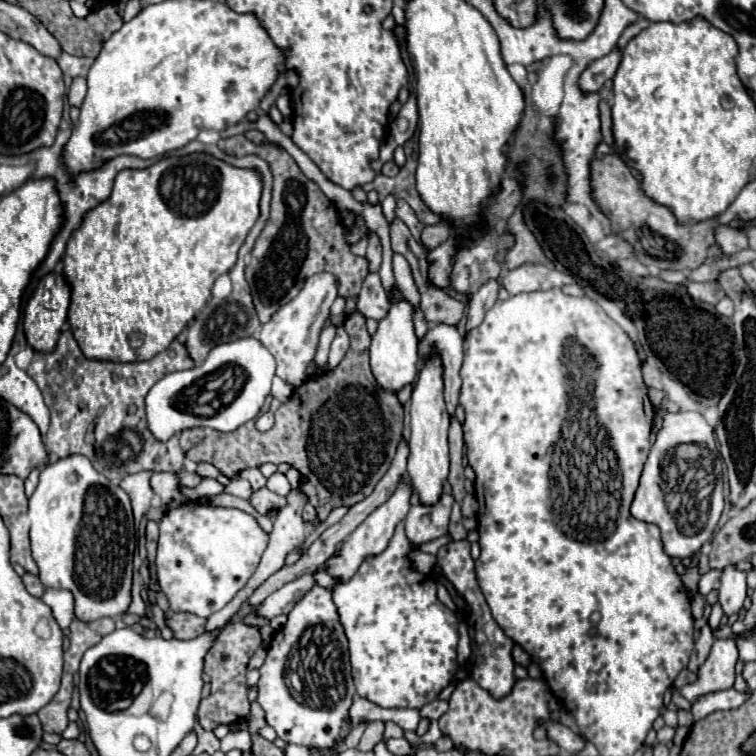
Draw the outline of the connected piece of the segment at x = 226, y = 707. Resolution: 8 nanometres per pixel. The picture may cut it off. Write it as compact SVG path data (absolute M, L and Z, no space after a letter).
M228 623L220 635L216 637L214 645L204 657L204 673L210 677L212 691L206 699L200 701L198 717L204 729L214 729L218 725L232 725L240 723L250 713L250 701L246 691L246 665L248 659L254 655L254 651L260 647L262 639L258 633L258 627L250 627L244 623Z

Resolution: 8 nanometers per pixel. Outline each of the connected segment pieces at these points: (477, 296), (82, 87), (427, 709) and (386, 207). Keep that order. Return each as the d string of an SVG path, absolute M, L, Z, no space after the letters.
M486 281L474 295L470 301L470 311L468 311L468 323L466 329L470 331L472 327L478 327L486 315L486 311L494 305L494 301L498 299L498 283L492 285L492 281Z
M76 77L70 85L70 91L68 91L68 103L72 107L80 107L82 101L84 101L84 95L86 95L86 79L84 77Z
M432 701L432 703L426 703L422 709L420 709L420 715L422 717L428 717L428 719L440 719L444 713L448 711L448 701Z
M390 195L390 197L386 197L380 205L382 205L382 213L384 213L386 221L388 221L388 223L392 223L392 221L394 221L394 217L396 217L396 213L394 213L394 211L396 211L396 197L392 197L392 195Z

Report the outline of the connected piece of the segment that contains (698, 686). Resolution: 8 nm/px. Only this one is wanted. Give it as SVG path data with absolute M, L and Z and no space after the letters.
M716 639L708 659L700 665L694 683L680 687L680 695L688 701L698 701L702 695L732 689L734 665L738 661L738 645L734 639Z

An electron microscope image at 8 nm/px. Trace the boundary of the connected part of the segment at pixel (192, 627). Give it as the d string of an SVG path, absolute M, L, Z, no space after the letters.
M172 613L170 617L166 617L166 627L170 627L174 637L180 641L196 639L198 635L204 633L204 625L206 619L194 617L192 613Z

